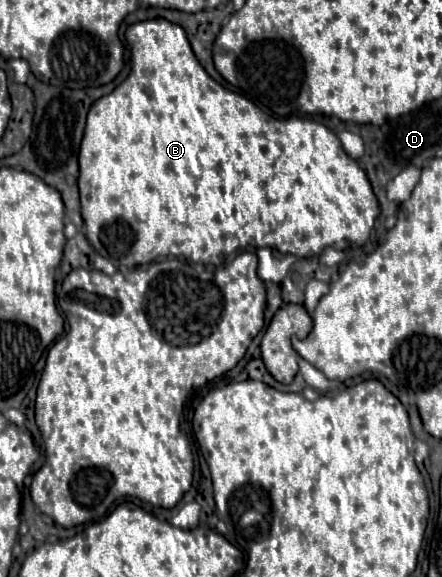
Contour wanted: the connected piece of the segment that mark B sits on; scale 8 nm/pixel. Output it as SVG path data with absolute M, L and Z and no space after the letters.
M166 19L138 21L126 29L126 37L128 37L128 43L132 45L130 75L112 93L92 103L86 119L84 137L80 143L80 155L78 155L78 163L80 163L78 189L80 189L82 219L86 223L86 237L102 257L110 259L118 269L122 267L130 269L168 255L174 255L174 257L184 255L186 259L192 259L204 265L220 265L220 263L226 263L234 253L244 249L254 251L260 247L270 247L280 253L292 253L296 257L314 257L314 255L320 255L322 249L326 247L346 249L350 245L364 245L368 241L374 221L380 213L378 199L370 187L366 173L358 167L358 163L352 157L348 157L338 137L326 125L316 123L312 119L300 119L300 117L286 117L286 119L270 117L260 107L256 107L250 99L216 83L198 63L186 39L184 29L176 23L170 23Z

